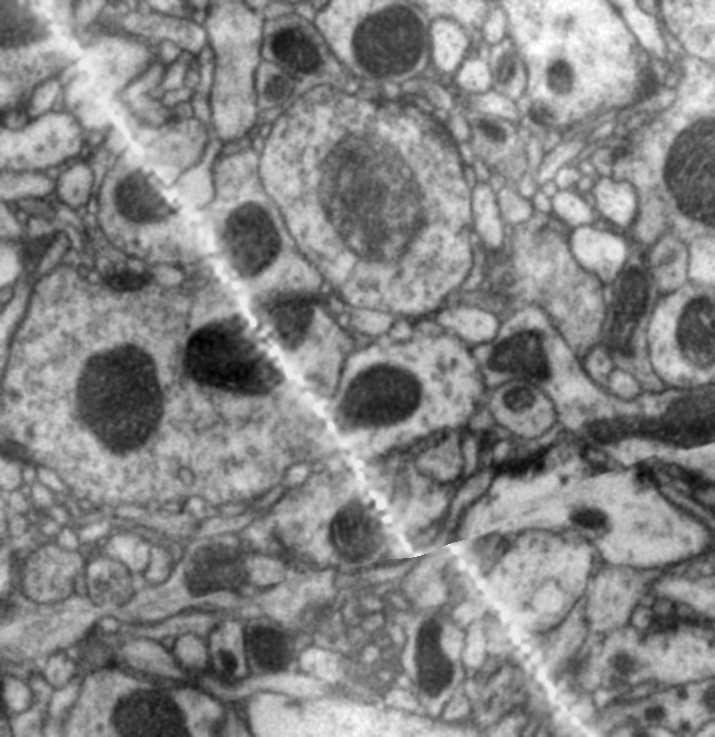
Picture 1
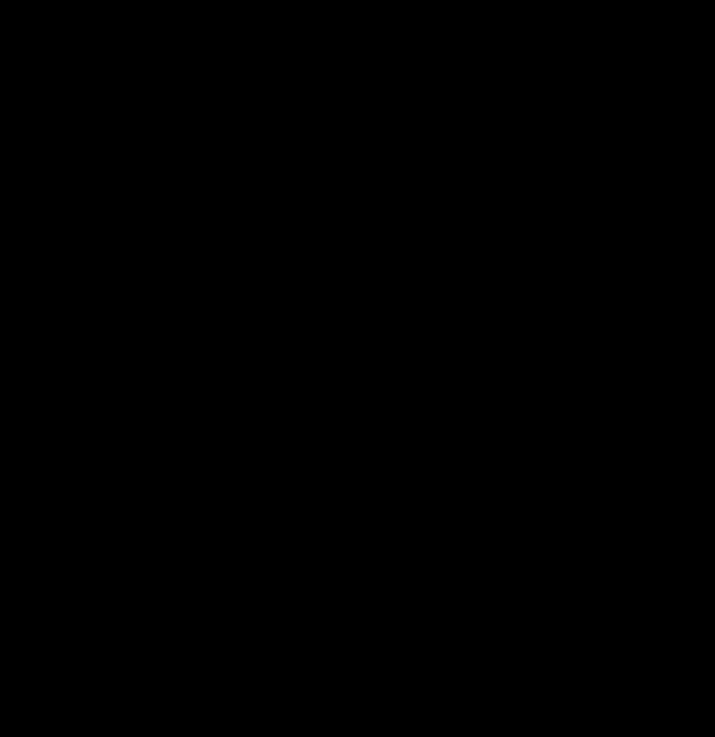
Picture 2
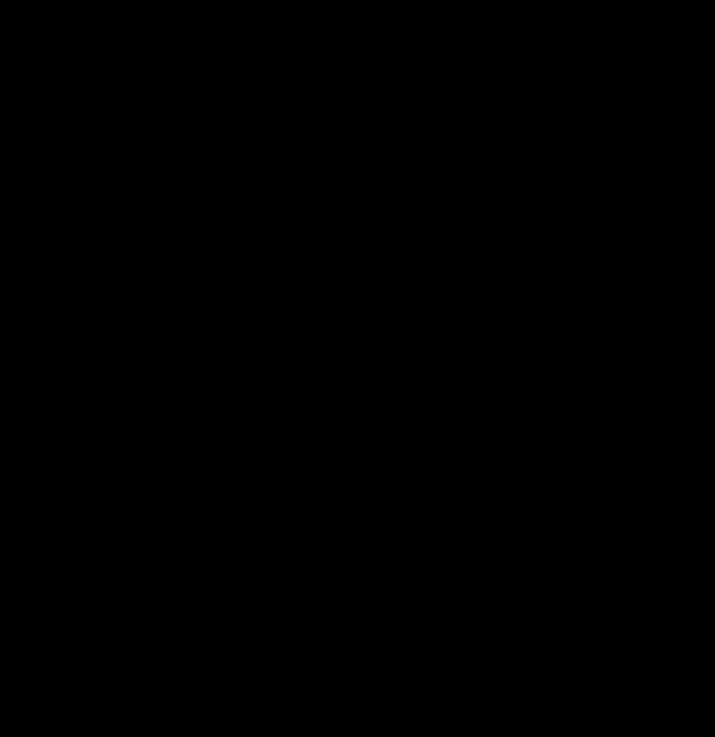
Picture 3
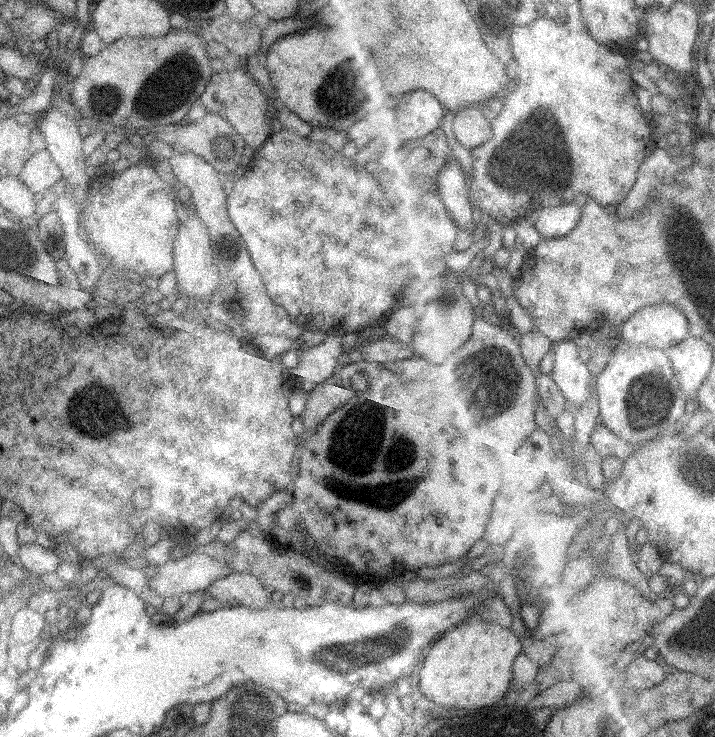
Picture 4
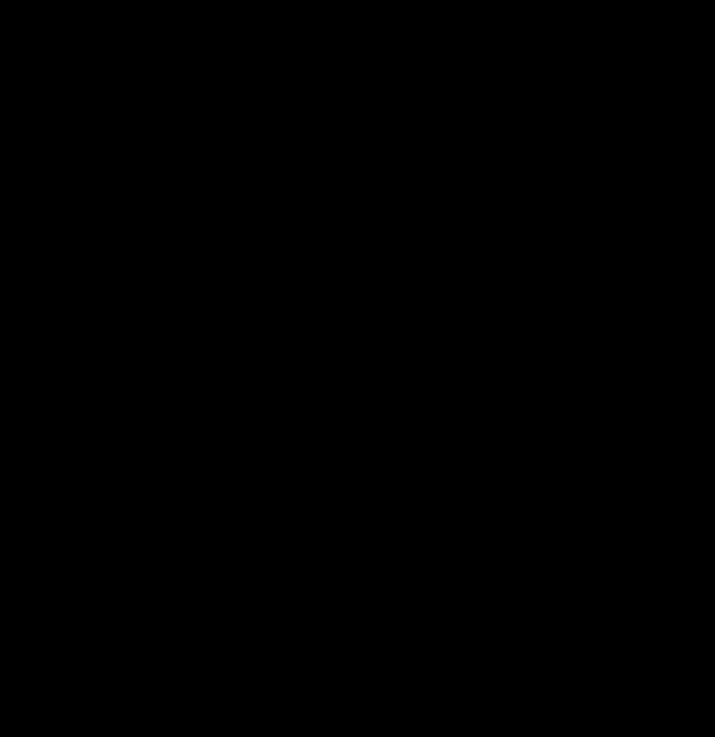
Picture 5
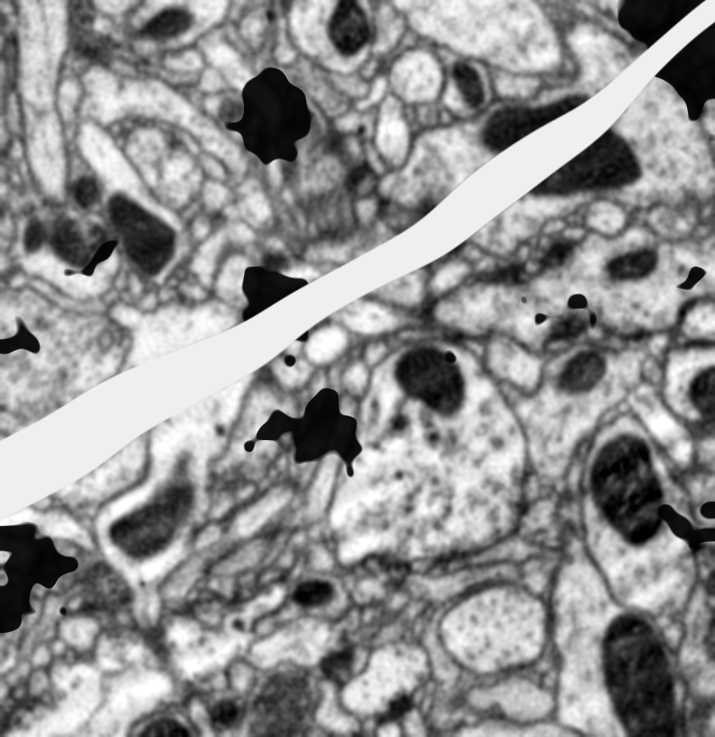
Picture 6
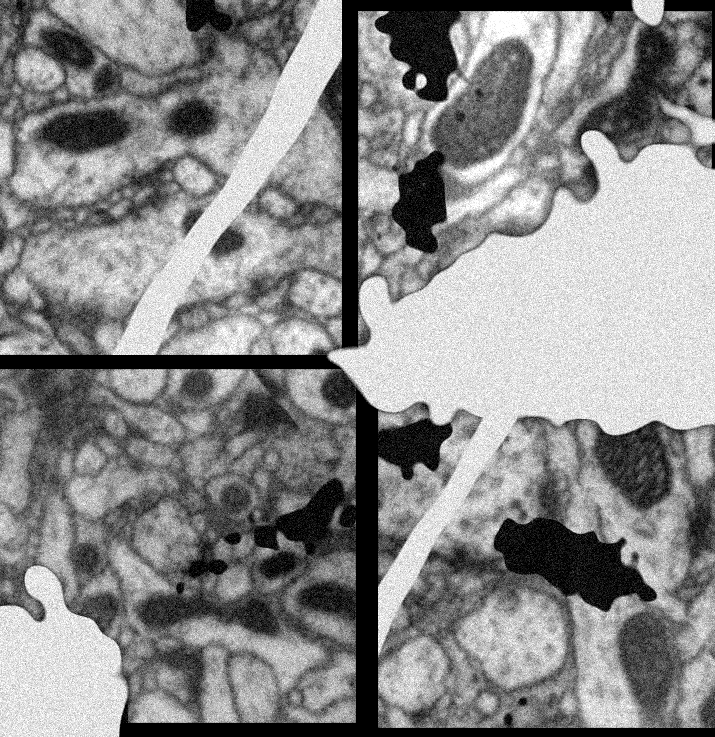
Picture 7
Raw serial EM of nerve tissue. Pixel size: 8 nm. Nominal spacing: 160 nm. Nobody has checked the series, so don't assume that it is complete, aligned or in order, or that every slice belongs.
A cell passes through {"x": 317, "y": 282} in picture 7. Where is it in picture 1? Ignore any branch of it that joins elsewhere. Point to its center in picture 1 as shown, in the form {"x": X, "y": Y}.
{"x": 713, "y": 263}

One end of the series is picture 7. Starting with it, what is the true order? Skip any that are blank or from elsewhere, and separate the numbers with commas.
7, 6, 4, 1

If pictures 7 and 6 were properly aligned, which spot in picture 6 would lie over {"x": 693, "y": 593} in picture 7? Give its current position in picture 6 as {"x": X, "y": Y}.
{"x": 690, "y": 614}

